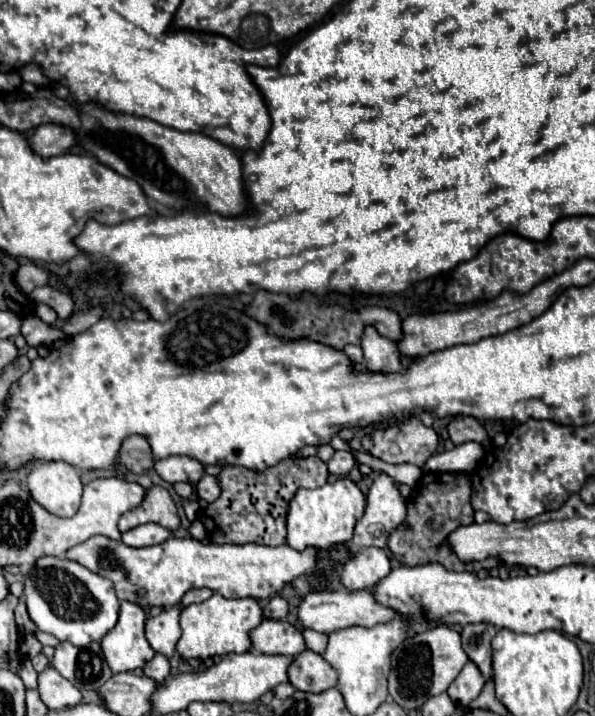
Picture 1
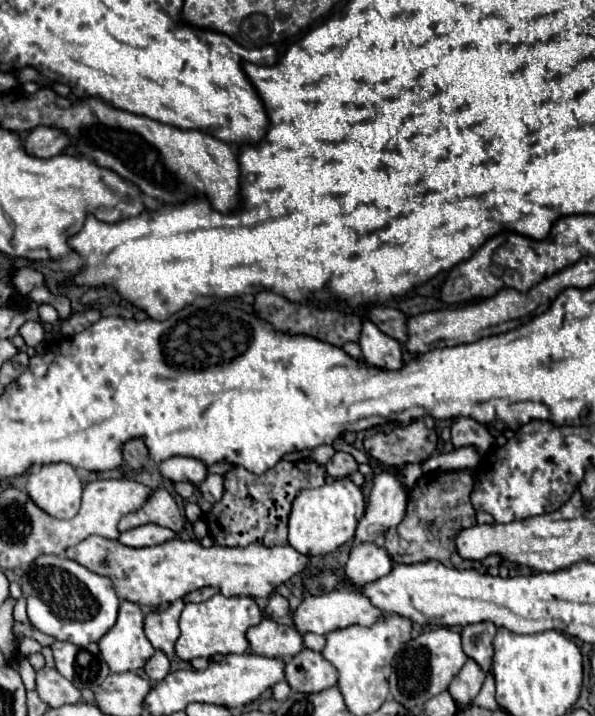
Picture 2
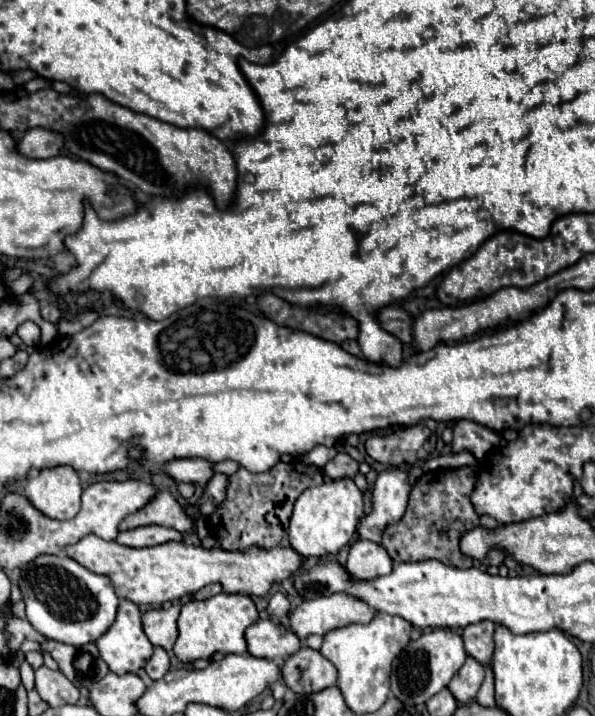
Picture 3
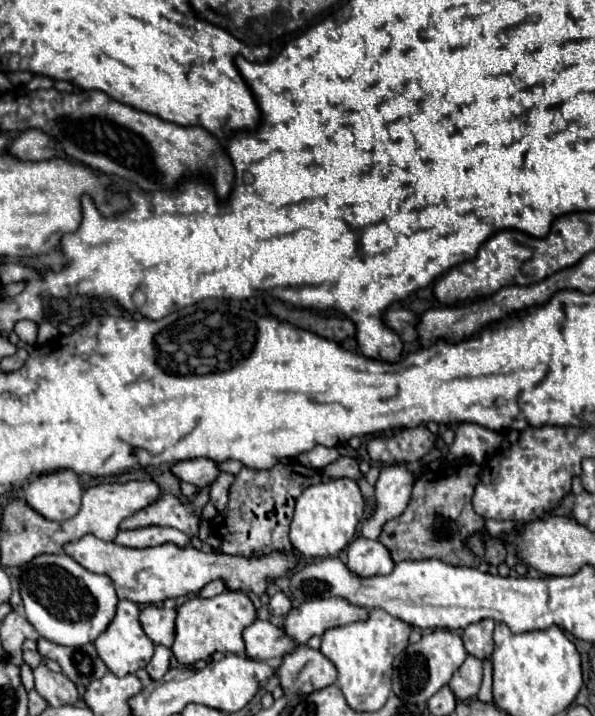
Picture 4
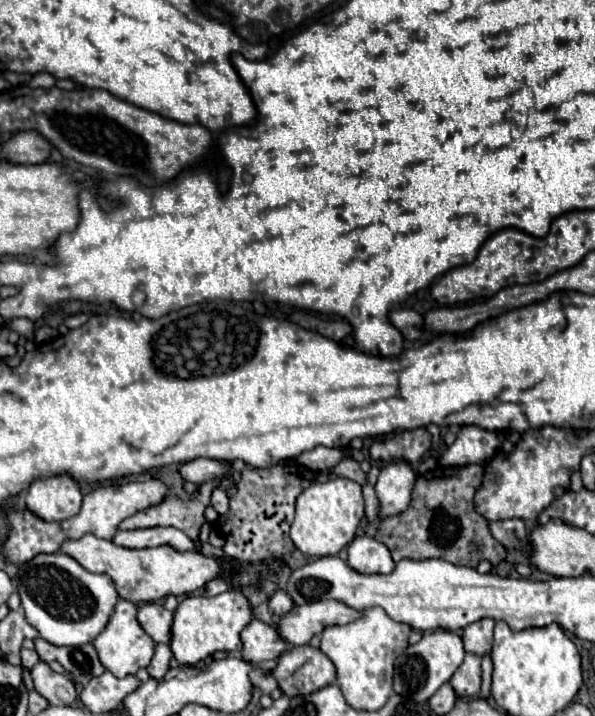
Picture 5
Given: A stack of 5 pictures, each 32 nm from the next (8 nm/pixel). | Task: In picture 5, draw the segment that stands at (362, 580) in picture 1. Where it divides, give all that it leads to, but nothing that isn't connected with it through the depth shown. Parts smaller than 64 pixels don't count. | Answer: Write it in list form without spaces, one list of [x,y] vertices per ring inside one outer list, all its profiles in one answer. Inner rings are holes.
[[[370,536],[354,538],[354,542],[348,546],[348,564],[356,568],[356,572],[376,572],[376,574],[388,574],[396,566],[388,548]]]

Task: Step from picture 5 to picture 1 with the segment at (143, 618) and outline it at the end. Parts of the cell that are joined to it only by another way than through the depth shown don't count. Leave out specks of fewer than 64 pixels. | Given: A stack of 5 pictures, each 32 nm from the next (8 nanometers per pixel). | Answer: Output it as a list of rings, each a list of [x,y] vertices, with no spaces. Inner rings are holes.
[[[176,604],[170,610],[160,612],[158,616],[146,618],[146,640],[156,652],[168,658],[174,656],[176,642],[180,638],[180,626],[178,626],[180,612],[182,612],[180,604]]]

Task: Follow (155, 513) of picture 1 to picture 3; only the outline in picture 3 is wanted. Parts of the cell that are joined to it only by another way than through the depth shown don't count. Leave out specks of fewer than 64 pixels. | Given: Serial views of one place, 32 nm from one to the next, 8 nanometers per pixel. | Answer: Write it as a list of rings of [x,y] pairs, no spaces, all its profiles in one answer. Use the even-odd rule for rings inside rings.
[[[162,490],[156,494],[156,498],[134,512],[132,516],[126,516],[120,522],[120,530],[132,530],[138,526],[148,526],[148,524],[158,524],[158,526],[168,526],[176,528],[180,532],[192,532],[194,530],[194,518],[186,514],[186,508],[178,504],[178,500]]]

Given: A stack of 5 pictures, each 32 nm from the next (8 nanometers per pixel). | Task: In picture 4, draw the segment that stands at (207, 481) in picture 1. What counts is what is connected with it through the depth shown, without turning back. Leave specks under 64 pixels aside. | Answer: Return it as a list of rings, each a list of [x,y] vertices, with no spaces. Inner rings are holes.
[[[220,474],[214,482],[212,482],[212,488],[210,488],[210,502],[216,506],[216,510],[226,510],[226,504],[228,504],[228,490],[234,482],[234,476],[232,474]]]

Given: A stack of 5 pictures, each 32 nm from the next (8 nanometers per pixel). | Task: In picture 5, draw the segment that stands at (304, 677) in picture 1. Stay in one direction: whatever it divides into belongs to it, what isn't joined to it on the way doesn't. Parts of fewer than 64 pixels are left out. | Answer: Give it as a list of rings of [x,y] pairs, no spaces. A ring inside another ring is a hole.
[[[308,644],[282,652],[270,674],[276,678],[282,694],[290,698],[312,694],[336,682],[336,668],[332,660]]]

